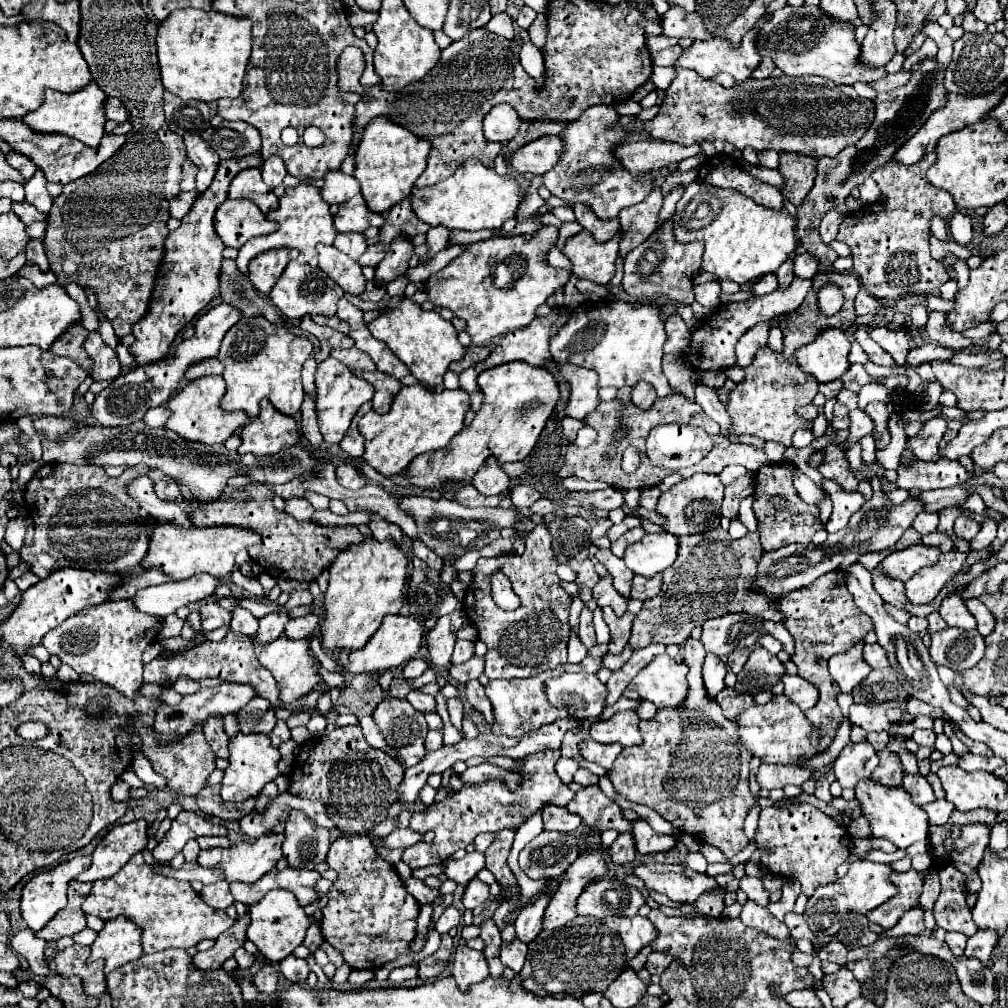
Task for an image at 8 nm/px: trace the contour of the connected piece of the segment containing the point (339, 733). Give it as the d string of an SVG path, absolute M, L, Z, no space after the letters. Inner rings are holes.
M356 724L304 742L290 772L288 792L326 804L330 820L344 836L368 836L376 824L386 820L390 806L398 800L402 776L404 766L390 754L370 746Z

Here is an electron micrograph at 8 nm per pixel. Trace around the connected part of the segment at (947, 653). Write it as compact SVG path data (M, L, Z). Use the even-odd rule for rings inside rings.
M946 628L932 634L930 656L936 664L960 672L980 662L984 656L984 638L976 630Z

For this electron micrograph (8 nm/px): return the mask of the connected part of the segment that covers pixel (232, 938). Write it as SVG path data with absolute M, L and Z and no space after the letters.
M248 914L244 918L238 918L236 924L232 928L228 928L218 940L216 944L206 950L206 952L196 952L192 956L192 964L194 968L200 968L202 972L206 970L218 970L228 958L232 958L234 950L240 948L246 940L246 926L248 926Z

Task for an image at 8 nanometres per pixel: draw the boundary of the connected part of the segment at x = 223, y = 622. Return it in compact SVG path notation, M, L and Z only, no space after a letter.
M206 602L200 606L202 630L216 630L230 624L230 612L224 610L218 602Z

